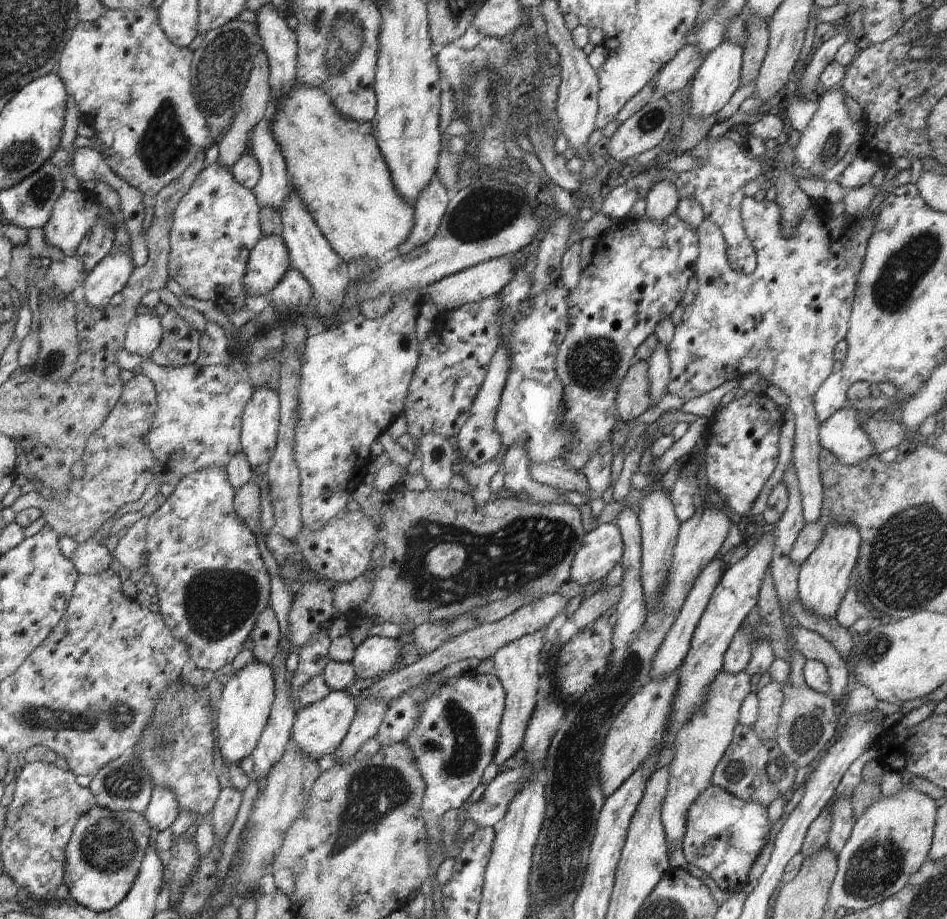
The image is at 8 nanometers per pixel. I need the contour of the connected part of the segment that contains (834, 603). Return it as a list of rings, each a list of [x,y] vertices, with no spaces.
[[[827,523],[818,549],[801,564],[798,579],[799,601],[804,609],[822,619],[834,619],[839,604],[850,588],[850,573],[860,554],[861,536],[853,525]]]

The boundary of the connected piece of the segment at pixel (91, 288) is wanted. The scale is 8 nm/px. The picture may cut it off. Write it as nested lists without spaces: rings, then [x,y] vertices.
[[[113,246],[85,278],[84,300],[93,307],[108,305],[126,286],[134,269],[130,248]]]

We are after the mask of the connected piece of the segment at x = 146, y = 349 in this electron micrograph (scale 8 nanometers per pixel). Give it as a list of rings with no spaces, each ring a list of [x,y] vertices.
[[[152,313],[136,315],[127,328],[124,346],[132,354],[149,357],[163,337],[161,317]]]

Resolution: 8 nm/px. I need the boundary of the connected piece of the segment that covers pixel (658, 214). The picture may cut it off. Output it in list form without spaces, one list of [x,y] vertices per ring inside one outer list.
[[[655,182],[645,196],[647,202],[645,214],[653,221],[665,219],[676,212],[679,199],[678,191],[672,183]]]

